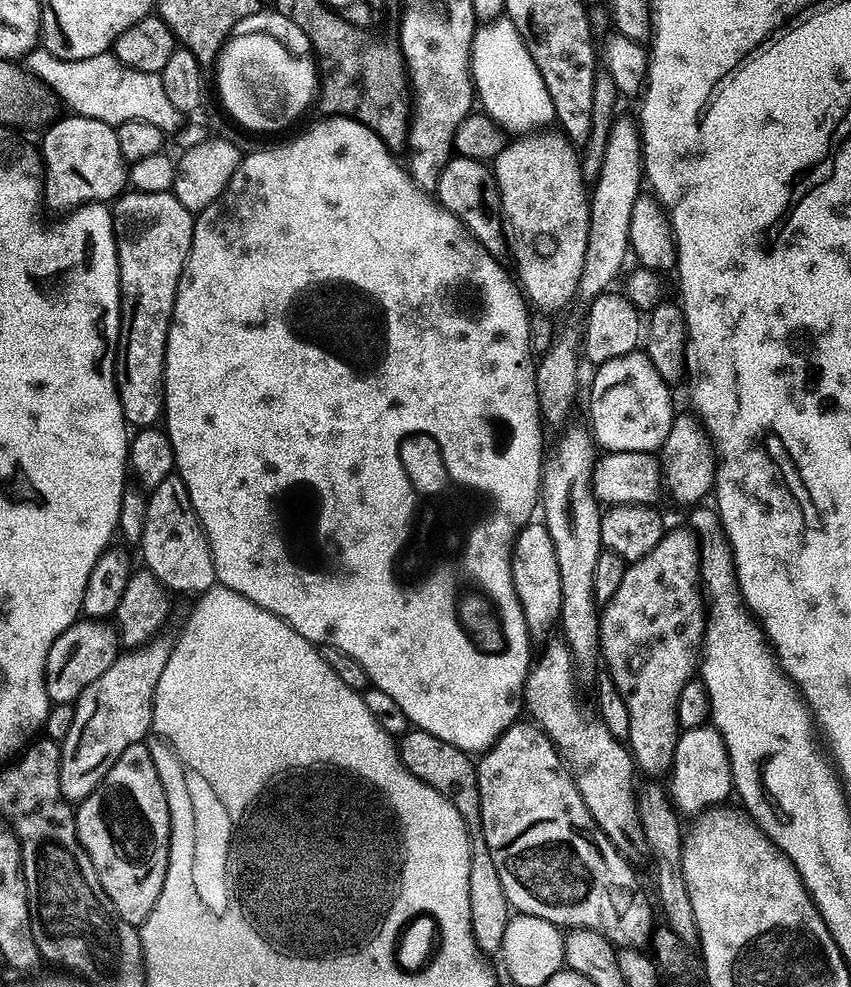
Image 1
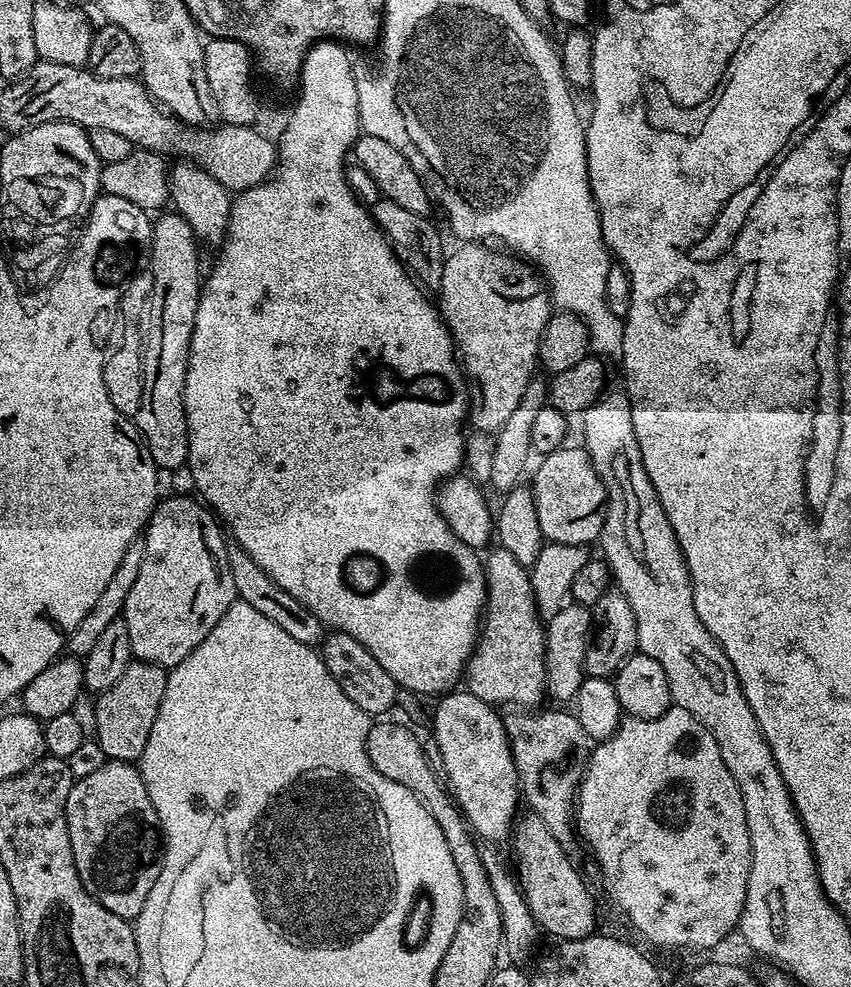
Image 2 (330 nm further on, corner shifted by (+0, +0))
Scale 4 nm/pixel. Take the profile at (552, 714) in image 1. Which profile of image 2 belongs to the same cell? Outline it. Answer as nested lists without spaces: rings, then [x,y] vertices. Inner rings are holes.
[[[492,546],[487,549],[488,557],[485,555],[482,560],[484,569],[484,580],[488,584],[488,598],[484,601],[484,611],[482,613],[482,623],[476,638],[476,646],[472,650],[472,655],[469,656],[466,665],[466,680],[468,676],[467,691],[473,692],[478,698],[482,698],[482,702],[493,706],[501,706],[500,704],[508,704],[504,706],[536,706],[540,699],[545,699],[546,685],[544,683],[544,629],[541,617],[536,611],[536,599],[532,593],[532,578],[529,569],[525,565],[520,564],[514,554],[510,554],[510,550],[499,546]]]

